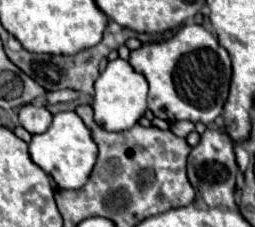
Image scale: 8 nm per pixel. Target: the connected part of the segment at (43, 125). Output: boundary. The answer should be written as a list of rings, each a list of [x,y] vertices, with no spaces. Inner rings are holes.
[[[25,104],[19,110],[19,122],[29,134],[43,134],[49,128],[51,118],[49,110],[39,104]]]

